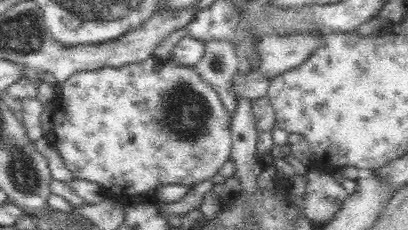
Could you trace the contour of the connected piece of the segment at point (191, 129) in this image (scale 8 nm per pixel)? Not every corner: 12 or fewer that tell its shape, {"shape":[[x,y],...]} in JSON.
{"shape":[[155,57],[63,84],[53,143],[127,194],[211,179],[232,110]]}

